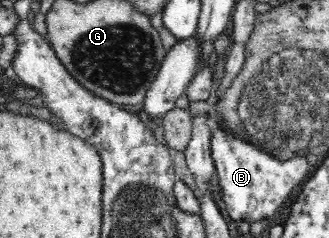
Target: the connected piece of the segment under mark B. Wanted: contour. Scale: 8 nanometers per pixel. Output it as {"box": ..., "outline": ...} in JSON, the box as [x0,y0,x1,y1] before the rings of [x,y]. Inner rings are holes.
{"box":[211,128,311,222],"outline":[[[219,128],[212,138],[211,152],[216,164],[216,172],[223,193],[226,210],[235,222],[266,221],[279,214],[285,203],[293,201],[293,191],[302,186],[311,171],[305,157],[293,157],[287,161],[276,159],[271,153],[263,152],[259,147],[233,138]]]}

